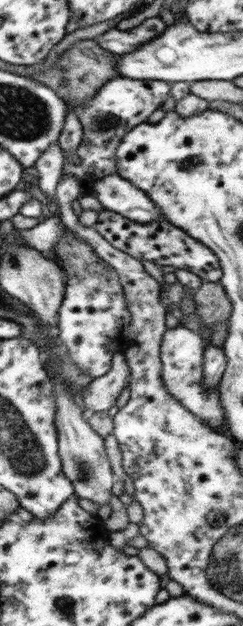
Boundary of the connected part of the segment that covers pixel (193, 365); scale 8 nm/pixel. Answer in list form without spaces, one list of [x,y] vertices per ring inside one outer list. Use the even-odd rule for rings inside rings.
[[[178,326],[167,328],[162,336],[161,357],[163,365],[162,381],[170,394],[174,395],[190,413],[198,415],[202,423],[217,431],[224,426],[226,416],[222,410],[219,386],[214,391],[206,391],[203,386],[203,337],[199,332]]]

